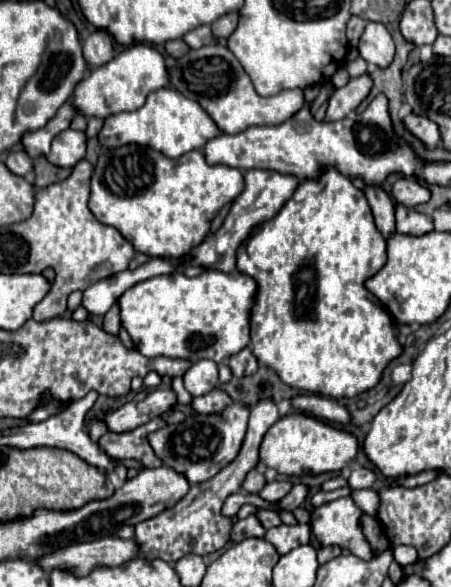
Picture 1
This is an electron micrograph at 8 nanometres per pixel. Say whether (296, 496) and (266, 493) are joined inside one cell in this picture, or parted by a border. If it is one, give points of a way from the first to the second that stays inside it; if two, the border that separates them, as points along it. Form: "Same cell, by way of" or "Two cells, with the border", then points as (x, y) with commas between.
Two cells, with the border (276, 504), (289, 493), (292, 485)

